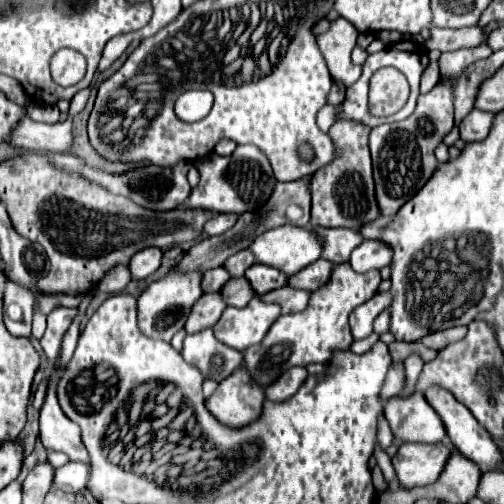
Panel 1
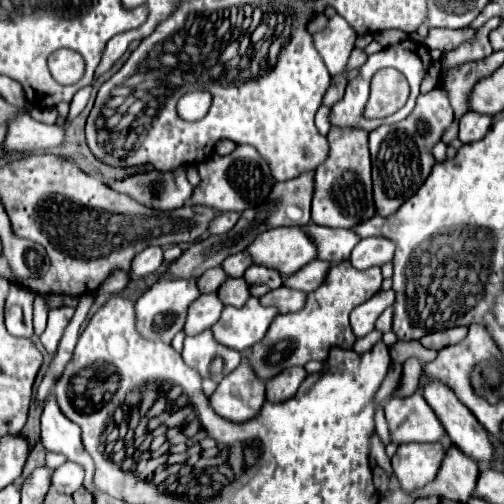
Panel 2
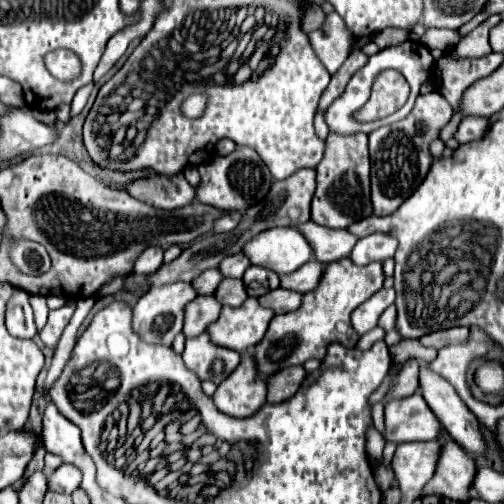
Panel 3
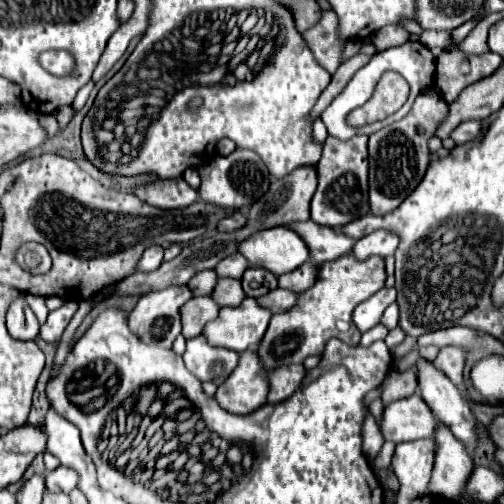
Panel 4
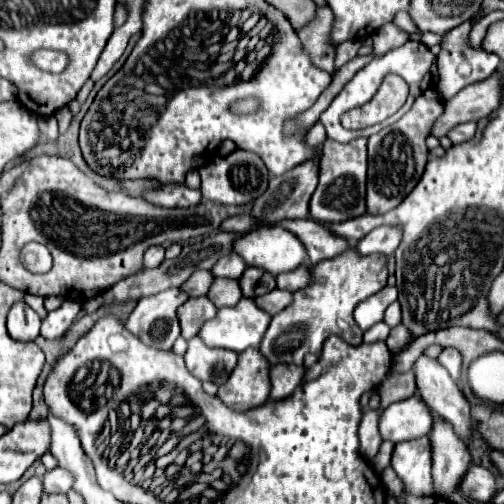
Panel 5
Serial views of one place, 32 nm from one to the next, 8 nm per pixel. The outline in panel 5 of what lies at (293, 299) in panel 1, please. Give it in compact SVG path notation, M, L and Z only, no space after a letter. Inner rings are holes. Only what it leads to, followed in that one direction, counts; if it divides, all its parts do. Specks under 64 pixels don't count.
M276 288L276 290L272 290L272 292L264 294L264 296L258 296L254 302L256 302L258 308L262 308L262 310L266 310L270 316L274 316L274 314L278 314L280 310L284 310L284 308L292 302L292 294Z

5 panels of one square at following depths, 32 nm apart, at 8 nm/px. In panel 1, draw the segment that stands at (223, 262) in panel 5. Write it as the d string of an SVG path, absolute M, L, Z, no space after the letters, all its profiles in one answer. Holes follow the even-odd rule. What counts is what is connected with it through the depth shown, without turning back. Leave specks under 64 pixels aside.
M242 250L242 252L236 252L234 256L230 256L226 262L224 262L224 268L228 268L228 274L234 276L234 278L240 278L244 276L244 272L254 264L254 256L250 250Z

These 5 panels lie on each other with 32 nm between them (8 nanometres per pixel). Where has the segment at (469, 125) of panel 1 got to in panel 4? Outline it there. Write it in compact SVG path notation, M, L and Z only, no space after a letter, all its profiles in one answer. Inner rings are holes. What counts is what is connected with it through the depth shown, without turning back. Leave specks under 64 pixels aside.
M468 120L468 122L460 124L458 128L454 128L452 134L450 134L450 138L452 138L456 144L464 144L464 142L474 140L478 134L480 134L480 122L478 122L478 120Z

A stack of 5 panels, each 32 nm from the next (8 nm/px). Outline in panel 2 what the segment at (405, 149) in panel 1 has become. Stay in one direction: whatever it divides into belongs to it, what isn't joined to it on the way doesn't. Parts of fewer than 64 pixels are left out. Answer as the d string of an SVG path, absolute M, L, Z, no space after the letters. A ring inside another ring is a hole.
M490 18L482 28L476 30L474 38L460 44L456 50L446 52L442 56L442 66L460 66L464 62L472 62L472 60L480 60L492 54L492 46L488 42L488 34L492 28L496 28L502 20L500 18ZM434 88L428 94L420 94L416 106L408 118L392 126L380 126L370 132L370 156L372 156L372 186L374 186L374 206L378 216L390 216L396 212L404 200L408 200L420 184L428 178L432 166L436 164L432 156L432 146L440 140L442 132L452 124L454 112L448 104L448 96L442 88Z

